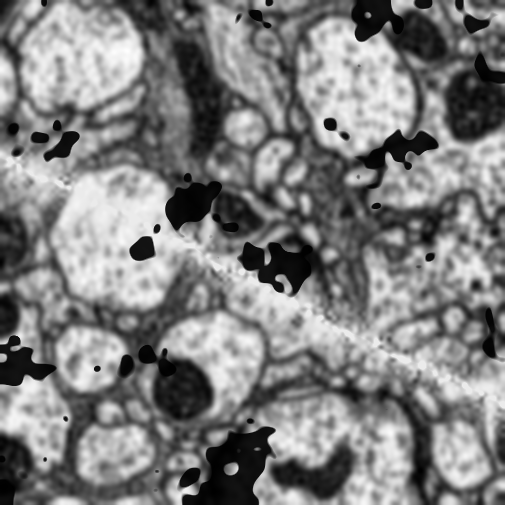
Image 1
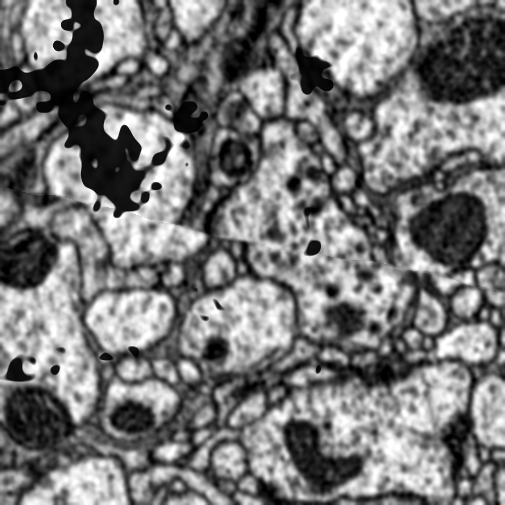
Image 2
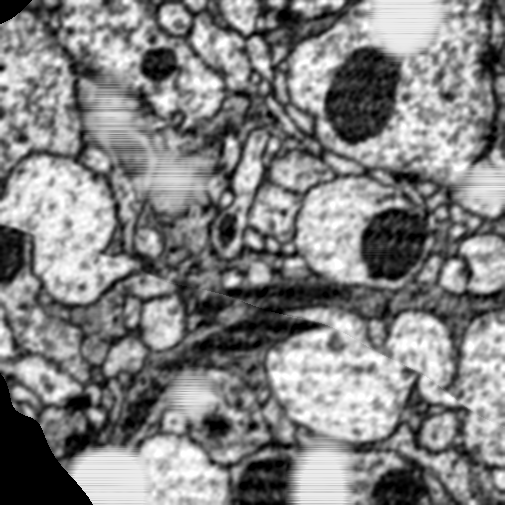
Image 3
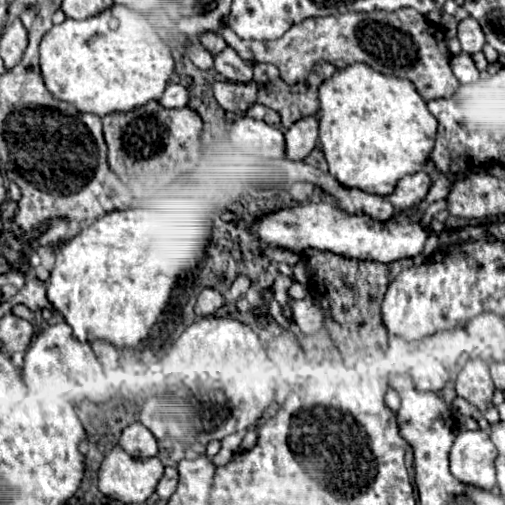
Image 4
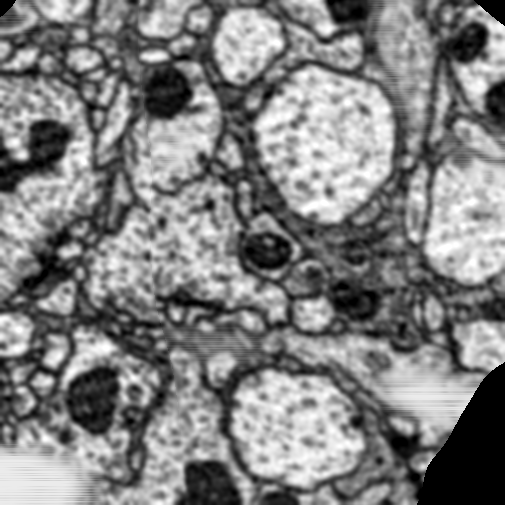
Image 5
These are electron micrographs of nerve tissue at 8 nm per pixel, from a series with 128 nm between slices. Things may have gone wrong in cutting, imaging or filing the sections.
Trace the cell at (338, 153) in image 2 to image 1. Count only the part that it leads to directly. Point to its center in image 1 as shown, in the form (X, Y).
(229, 23)

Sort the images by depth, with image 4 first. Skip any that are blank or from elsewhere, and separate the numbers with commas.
4, 3, 1, 5, 2

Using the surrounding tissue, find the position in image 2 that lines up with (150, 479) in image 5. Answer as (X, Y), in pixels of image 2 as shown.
(474, 131)

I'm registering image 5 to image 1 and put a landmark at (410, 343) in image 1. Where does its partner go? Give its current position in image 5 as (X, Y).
(53, 347)

